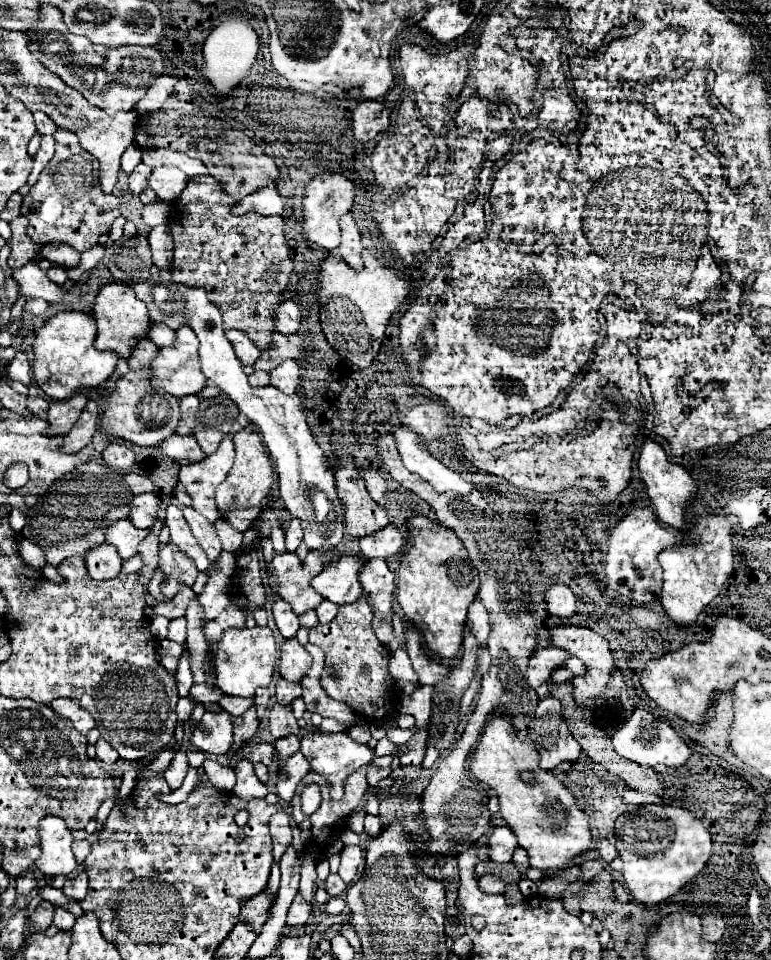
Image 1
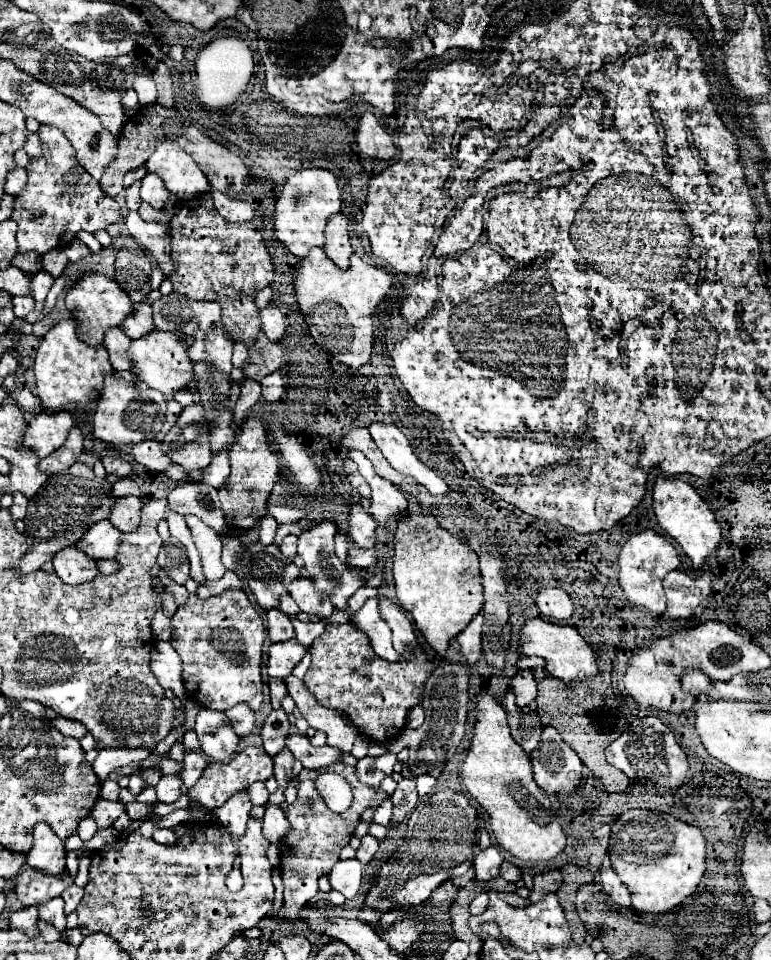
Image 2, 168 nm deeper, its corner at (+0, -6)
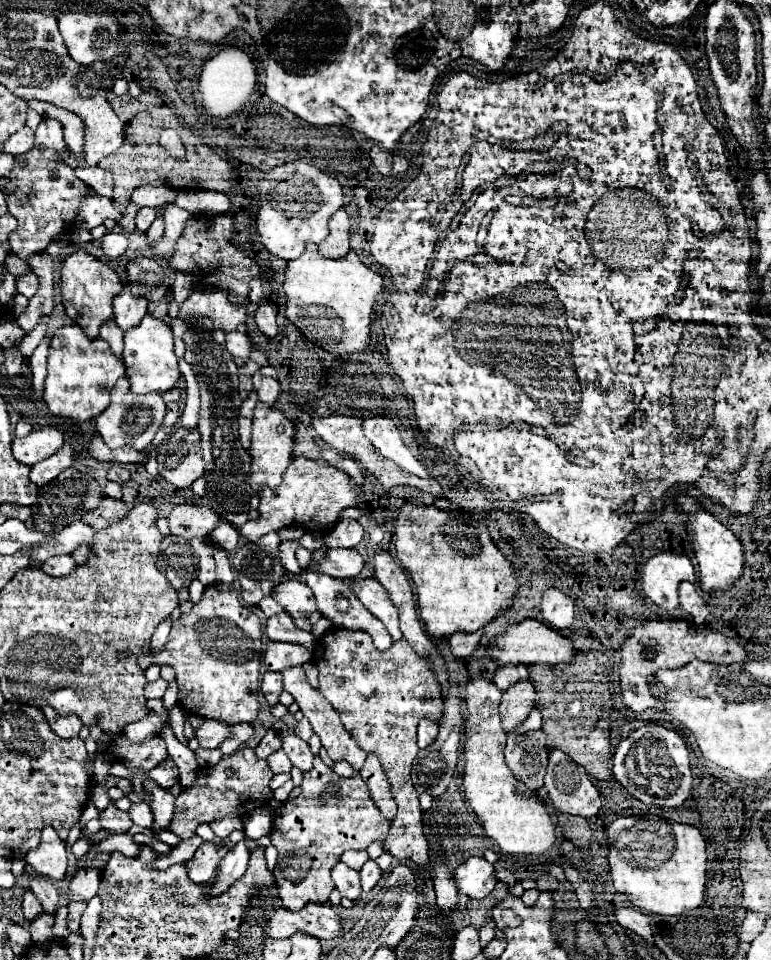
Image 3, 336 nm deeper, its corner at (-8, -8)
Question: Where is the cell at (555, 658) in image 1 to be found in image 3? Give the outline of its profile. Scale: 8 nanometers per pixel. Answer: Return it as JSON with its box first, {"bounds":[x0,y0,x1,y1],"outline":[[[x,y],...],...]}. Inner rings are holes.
{"bounds":[499,680,535,732],"outline":[[[529,680],[515,682],[507,692],[503,692],[503,698],[501,698],[501,704],[499,704],[503,730],[513,732],[527,718],[527,714],[533,708],[535,708],[535,688],[533,688],[533,684]]]}

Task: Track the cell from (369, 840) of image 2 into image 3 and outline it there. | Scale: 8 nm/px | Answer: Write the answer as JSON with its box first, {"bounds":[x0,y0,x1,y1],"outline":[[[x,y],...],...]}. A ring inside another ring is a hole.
{"bounds":[357,860,381,902],"outline":[[[369,860],[369,862],[365,862],[365,866],[361,868],[359,876],[361,876],[361,896],[359,896],[357,902],[361,902],[361,900],[365,898],[365,894],[371,892],[371,890],[377,886],[377,882],[381,880],[381,870],[379,870],[377,862]]]}

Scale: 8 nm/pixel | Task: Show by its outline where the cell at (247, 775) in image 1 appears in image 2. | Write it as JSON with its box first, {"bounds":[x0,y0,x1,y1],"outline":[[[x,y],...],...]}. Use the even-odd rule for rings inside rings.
{"bounds":[213,790,253,836],"outline":[[[241,790],[239,794],[233,794],[221,808],[213,810],[213,814],[223,826],[229,828],[233,836],[241,836],[245,832],[245,824],[249,820],[251,808],[253,804],[247,790]]]}

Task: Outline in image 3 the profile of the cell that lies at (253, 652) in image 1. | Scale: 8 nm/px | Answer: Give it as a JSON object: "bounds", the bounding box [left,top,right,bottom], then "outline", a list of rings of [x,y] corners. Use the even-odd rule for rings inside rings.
{"bounds":[139,584,261,724],"outline":[[[213,584],[205,590],[199,604],[195,604],[189,612],[181,614],[179,620],[173,622],[169,640],[163,650],[149,650],[147,654],[139,654],[139,666],[147,670],[149,666],[169,664],[177,672],[179,686],[179,706],[189,714],[199,714],[207,720],[223,720],[225,724],[237,722],[253,722],[259,712],[259,664],[261,664],[261,622],[255,612],[241,606],[237,602],[239,592],[233,586]]]}

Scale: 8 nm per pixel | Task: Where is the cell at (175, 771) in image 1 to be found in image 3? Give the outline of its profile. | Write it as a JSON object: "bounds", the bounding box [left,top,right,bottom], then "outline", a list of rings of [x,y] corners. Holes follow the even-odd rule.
{"bounds":[143,778,175,828],"outline":[[[145,778],[143,786],[151,792],[151,812],[153,812],[153,820],[159,828],[167,828],[171,818],[173,818],[173,810],[175,810],[175,798],[169,790],[161,788],[159,784],[155,784],[151,778]]]}

